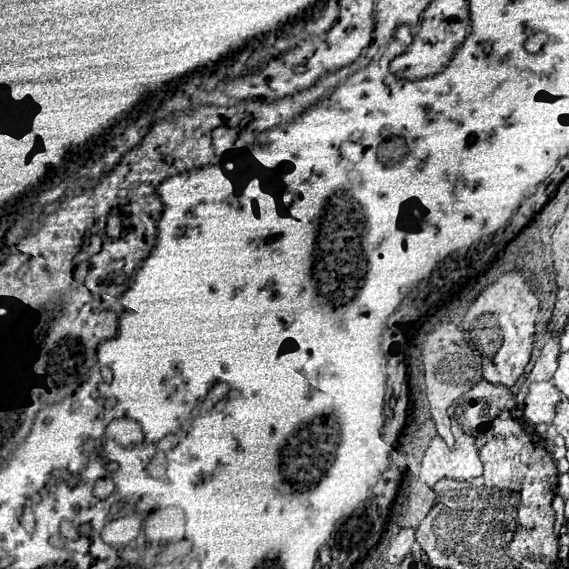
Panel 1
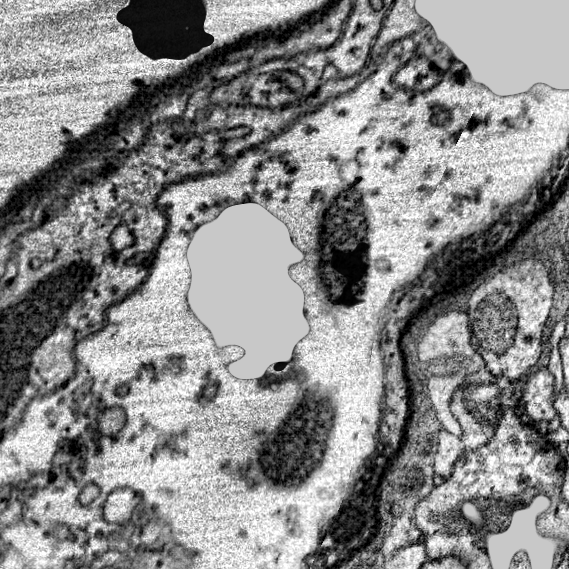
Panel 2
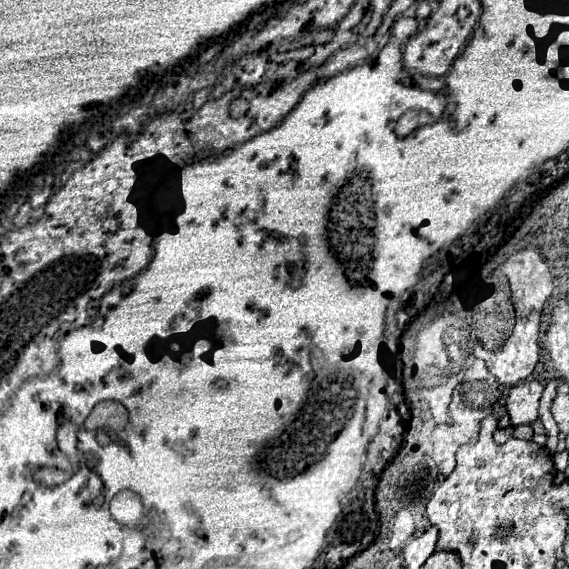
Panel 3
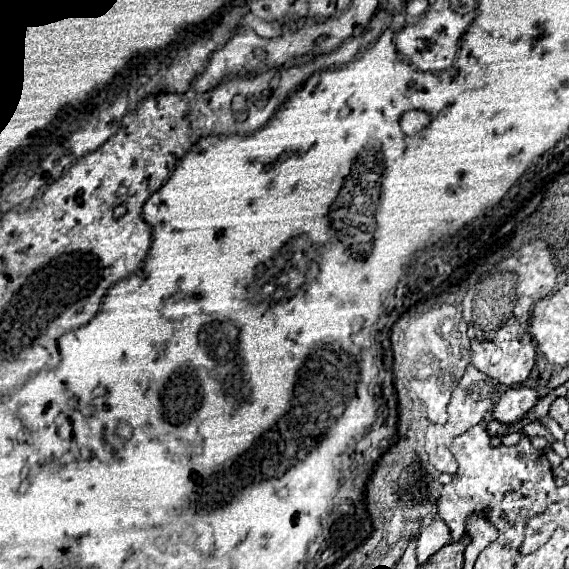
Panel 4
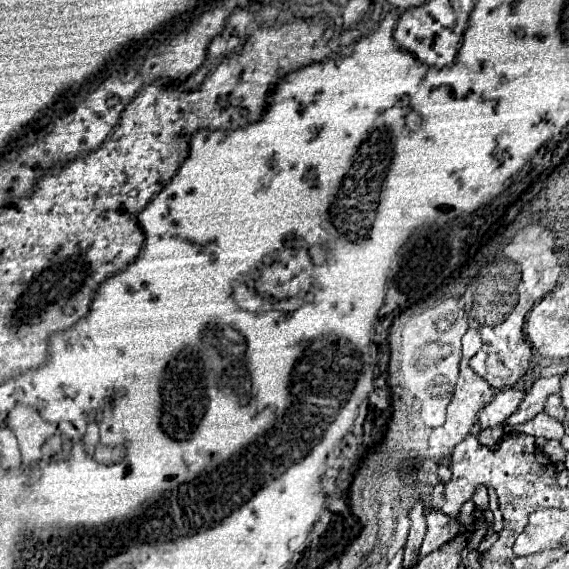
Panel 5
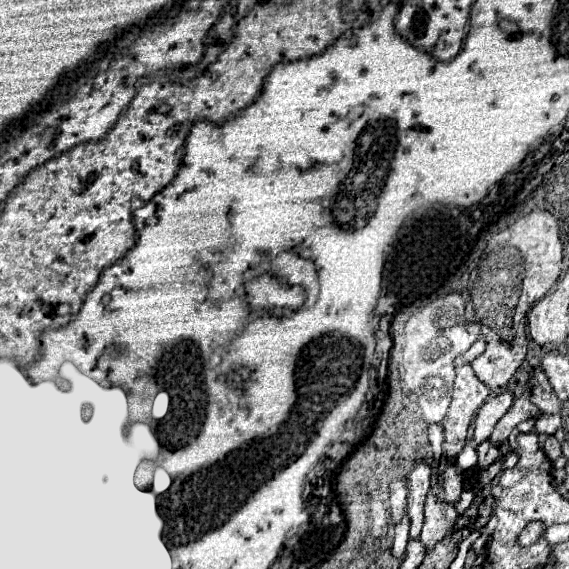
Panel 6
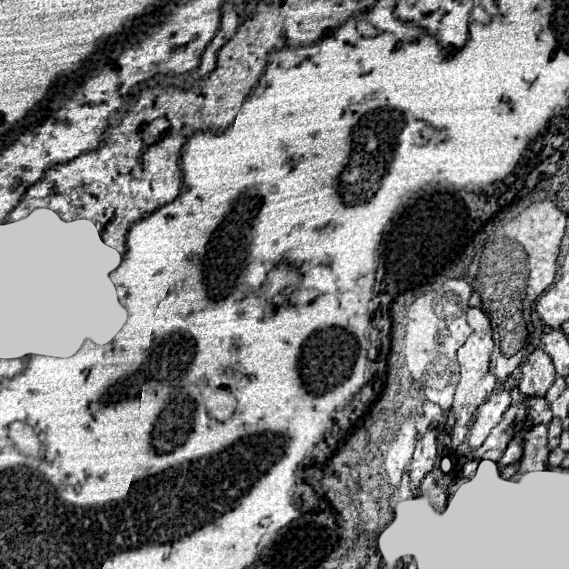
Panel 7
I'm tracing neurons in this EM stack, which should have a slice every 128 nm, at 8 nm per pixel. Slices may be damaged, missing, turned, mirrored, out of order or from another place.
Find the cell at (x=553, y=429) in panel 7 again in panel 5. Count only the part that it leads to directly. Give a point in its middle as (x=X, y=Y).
(x=554, y=449)

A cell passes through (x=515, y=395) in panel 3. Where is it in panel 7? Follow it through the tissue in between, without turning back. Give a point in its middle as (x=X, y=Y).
(x=490, y=416)

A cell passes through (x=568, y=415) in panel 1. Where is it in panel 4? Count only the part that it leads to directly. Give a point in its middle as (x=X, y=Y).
(x=561, y=411)

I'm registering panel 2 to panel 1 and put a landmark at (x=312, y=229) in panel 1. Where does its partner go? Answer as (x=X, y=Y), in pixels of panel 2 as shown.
(x=312, y=238)

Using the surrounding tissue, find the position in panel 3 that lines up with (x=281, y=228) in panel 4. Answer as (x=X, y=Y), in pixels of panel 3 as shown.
(x=280, y=226)

